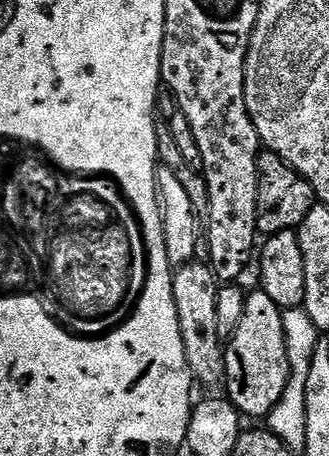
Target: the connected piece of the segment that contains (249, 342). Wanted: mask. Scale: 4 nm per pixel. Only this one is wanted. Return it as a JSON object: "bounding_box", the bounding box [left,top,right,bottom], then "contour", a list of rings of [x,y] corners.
{"bounding_box":[224,290,290,417],"contour":[[[259,290],[248,292],[246,310],[242,314],[242,322],[238,322],[238,330],[227,341],[224,349],[224,384],[228,392],[227,399],[238,409],[241,417],[272,416],[276,407],[284,399],[284,391],[290,378],[290,362],[286,350],[286,330],[284,329],[284,312],[274,302]]]}

